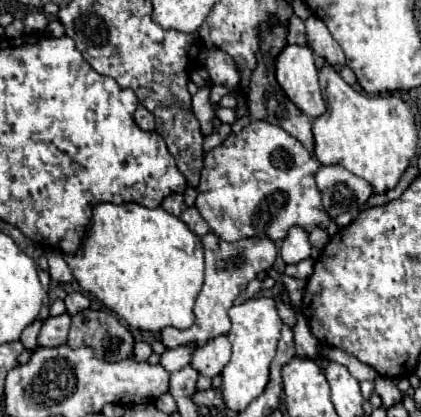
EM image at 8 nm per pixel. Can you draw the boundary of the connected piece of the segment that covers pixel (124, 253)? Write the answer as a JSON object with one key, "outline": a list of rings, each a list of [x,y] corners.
{"outline":[[[98,203],[82,249],[66,257],[76,281],[84,291],[94,293],[108,309],[118,313],[130,327],[160,333],[164,327],[188,329],[194,323],[194,301],[204,283],[204,247],[196,235],[162,207],[148,209],[138,203]]]}

